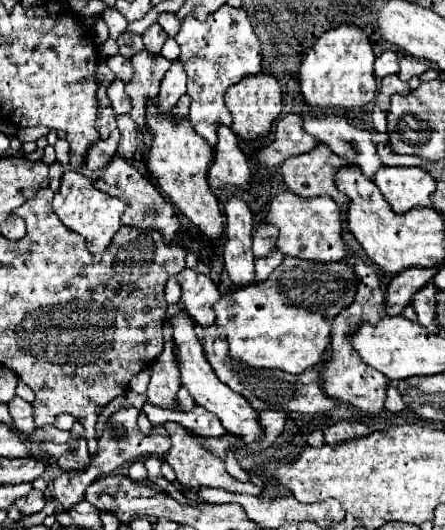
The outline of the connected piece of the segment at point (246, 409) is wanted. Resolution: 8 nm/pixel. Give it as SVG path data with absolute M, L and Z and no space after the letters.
M180 311L174 319L172 319L172 327L174 327L174 343L178 347L178 353L176 353L176 363L180 367L180 373L182 373L182 385L190 391L190 395L194 397L196 405L202 405L204 409L208 409L210 413L214 413L220 423L224 425L224 429L232 435L238 435L242 437L248 445L250 443L256 443L260 441L262 437L262 427L260 427L260 421L258 421L258 411L252 409L252 405L242 397L242 395L236 395L228 385L220 383L212 371L212 367L208 367L208 361L204 359L204 353L202 353L202 345L194 333L194 323L188 315L184 315L186 311Z

